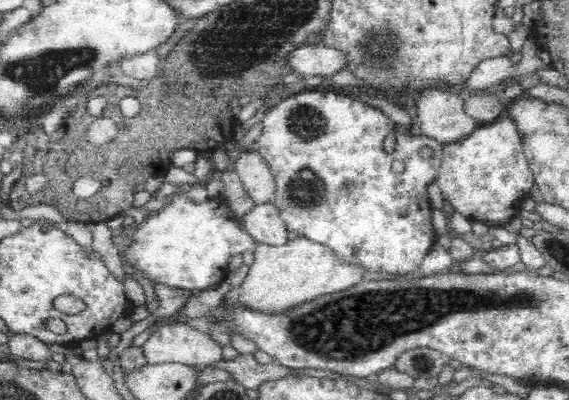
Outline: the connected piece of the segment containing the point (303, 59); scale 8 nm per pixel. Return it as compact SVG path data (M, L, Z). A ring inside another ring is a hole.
M320 45L298 46L287 64L292 70L303 75L330 76L336 72L342 72L348 64L344 51Z

